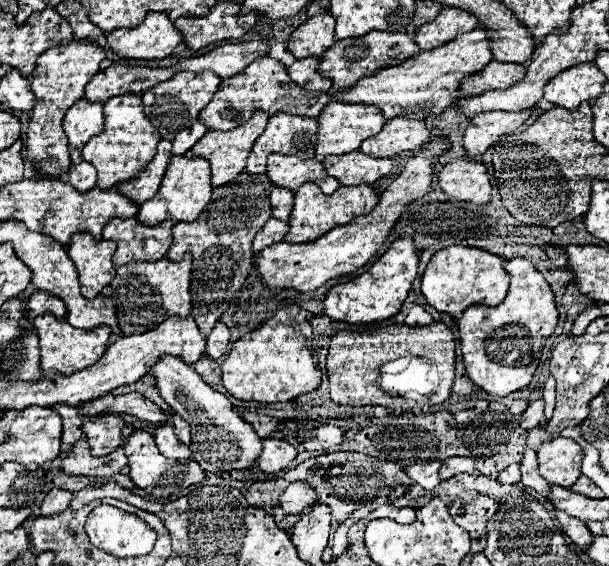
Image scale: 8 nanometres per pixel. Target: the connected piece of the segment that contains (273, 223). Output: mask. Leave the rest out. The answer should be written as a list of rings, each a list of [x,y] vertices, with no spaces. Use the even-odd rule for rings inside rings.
[[[270,217],[268,223],[264,225],[264,229],[254,239],[254,247],[252,247],[254,253],[260,253],[264,247],[270,247],[270,245],[282,241],[286,233],[288,233],[288,223],[276,219],[276,217]]]

